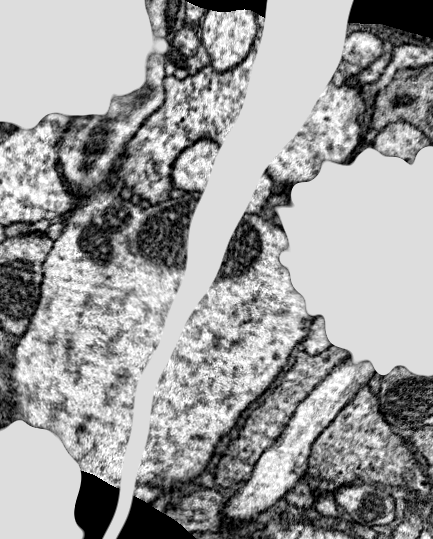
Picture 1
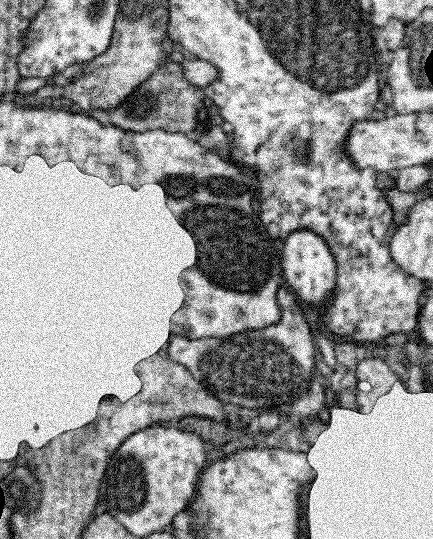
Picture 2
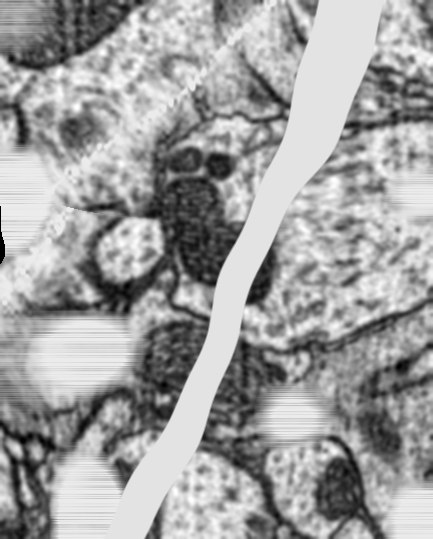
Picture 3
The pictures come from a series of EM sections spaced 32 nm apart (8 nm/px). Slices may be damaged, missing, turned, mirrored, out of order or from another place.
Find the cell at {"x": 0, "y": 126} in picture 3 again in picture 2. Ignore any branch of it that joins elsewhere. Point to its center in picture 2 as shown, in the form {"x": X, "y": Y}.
{"x": 411, "y": 139}

